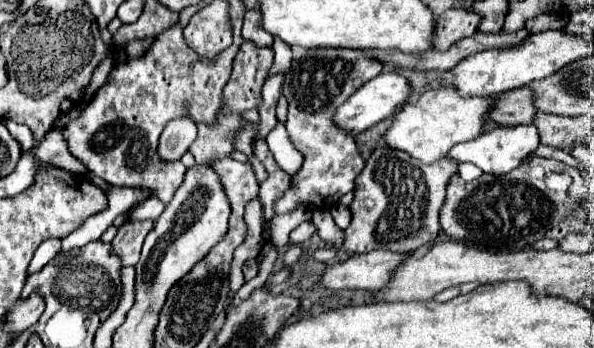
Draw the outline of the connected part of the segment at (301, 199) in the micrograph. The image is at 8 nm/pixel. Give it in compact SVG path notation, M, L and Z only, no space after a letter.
M312 49L304 57L292 61L288 73L284 75L282 93L288 99L288 119L286 129L304 155L300 171L294 175L294 189L288 189L276 203L276 215L290 213L300 205L314 207L334 207L336 201L354 189L354 179L364 167L364 157L356 145L356 137L346 129L338 129L334 123L336 109L364 85L382 73L382 63L356 49Z

